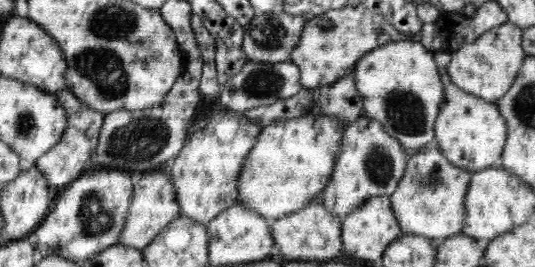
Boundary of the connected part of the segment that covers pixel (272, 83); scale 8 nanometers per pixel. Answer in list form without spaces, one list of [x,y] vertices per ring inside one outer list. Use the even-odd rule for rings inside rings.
[[[289,60],[273,64],[249,61],[232,79],[224,83],[216,103],[224,109],[245,112],[252,108],[272,105],[276,100],[288,99],[296,95],[302,86],[299,67]]]

